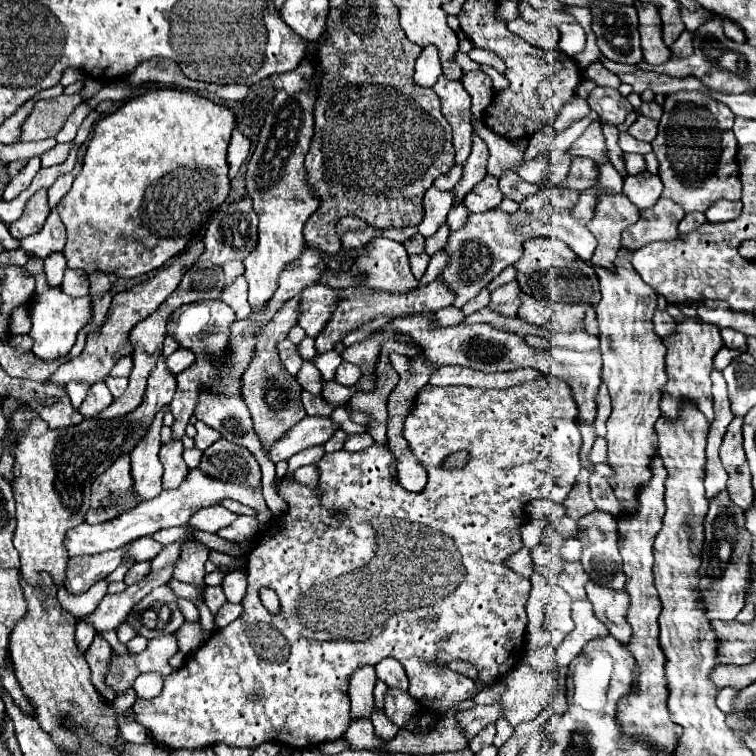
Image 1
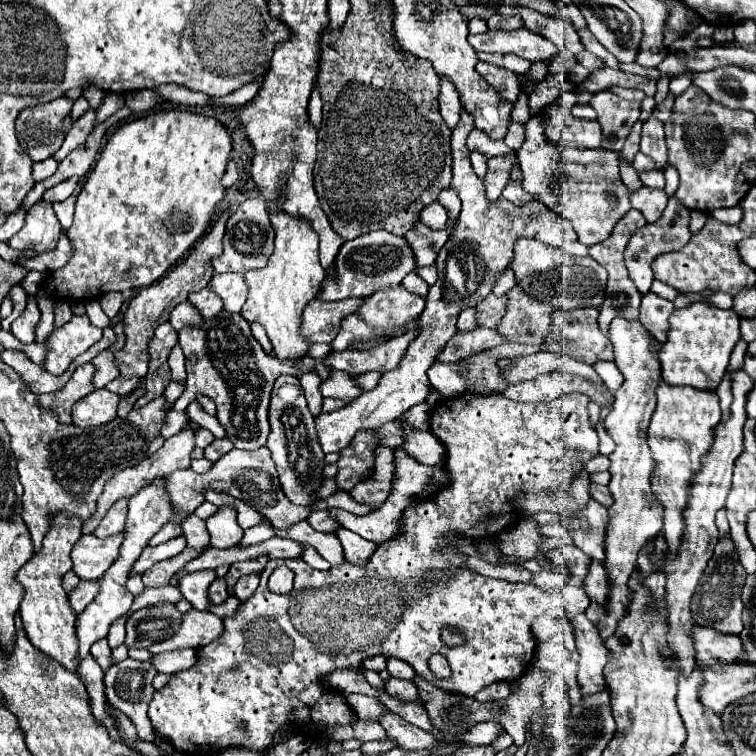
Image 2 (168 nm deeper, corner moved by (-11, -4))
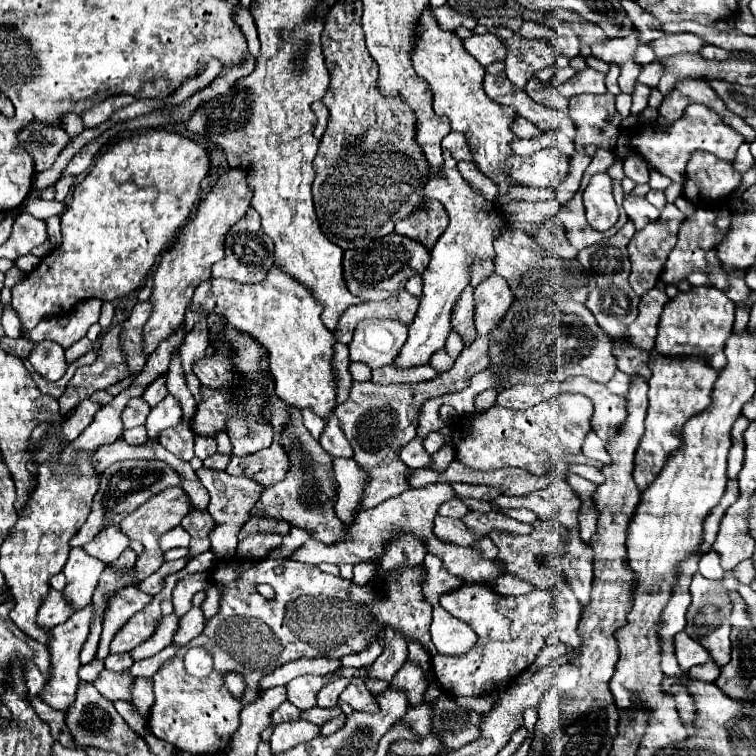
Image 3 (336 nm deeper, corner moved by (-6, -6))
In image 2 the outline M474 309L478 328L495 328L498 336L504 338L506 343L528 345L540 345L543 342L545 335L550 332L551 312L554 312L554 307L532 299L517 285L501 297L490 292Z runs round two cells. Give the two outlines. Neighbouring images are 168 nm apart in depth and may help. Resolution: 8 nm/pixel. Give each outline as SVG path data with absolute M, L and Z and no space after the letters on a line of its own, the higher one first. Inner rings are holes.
M517 285L504 293L505 313L495 326L506 343L540 345L551 329L554 307L539 303Z
M493 292L482 298L480 303L475 305L475 319L478 328L493 329L505 313L504 296L496 296Z

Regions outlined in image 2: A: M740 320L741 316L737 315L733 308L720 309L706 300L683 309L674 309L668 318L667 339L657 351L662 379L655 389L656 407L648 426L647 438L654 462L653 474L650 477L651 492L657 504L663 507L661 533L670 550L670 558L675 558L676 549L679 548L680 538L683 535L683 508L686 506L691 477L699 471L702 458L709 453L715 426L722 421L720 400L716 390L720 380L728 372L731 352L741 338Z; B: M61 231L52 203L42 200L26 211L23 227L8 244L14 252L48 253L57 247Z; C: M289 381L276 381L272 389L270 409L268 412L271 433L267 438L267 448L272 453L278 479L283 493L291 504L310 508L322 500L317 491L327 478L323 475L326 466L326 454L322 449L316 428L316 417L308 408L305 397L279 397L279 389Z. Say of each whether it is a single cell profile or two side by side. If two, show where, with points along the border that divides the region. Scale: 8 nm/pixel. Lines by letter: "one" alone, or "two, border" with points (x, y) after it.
A: two, border (662, 377), (669, 384), (715, 390)
B: one
C: one

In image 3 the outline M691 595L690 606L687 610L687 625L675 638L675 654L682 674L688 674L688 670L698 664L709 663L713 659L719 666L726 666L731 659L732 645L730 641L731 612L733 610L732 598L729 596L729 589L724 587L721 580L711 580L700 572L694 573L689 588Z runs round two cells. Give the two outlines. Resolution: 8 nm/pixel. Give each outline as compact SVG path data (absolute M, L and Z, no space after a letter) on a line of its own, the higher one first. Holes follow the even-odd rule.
M697 572L692 576L689 592L691 602L687 610L687 625L683 631L710 651L711 658L717 665L726 666L731 659L732 651L730 632L733 602L729 596L729 589L724 587L721 580L711 580Z
M685 631L679 632L674 641L675 654L682 674L688 674L688 670L695 665L709 663L712 660L710 651L690 638Z

